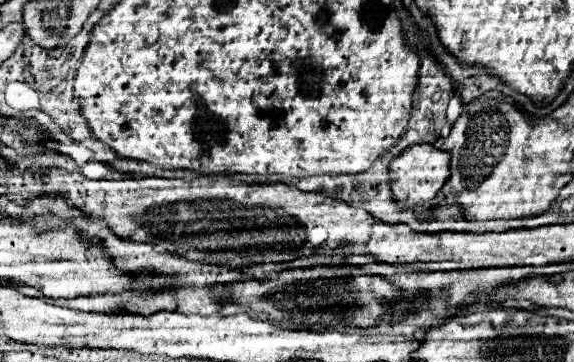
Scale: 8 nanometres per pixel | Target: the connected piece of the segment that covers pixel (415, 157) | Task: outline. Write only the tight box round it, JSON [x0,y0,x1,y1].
[389,145,449,209]

